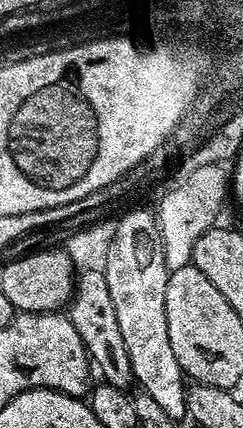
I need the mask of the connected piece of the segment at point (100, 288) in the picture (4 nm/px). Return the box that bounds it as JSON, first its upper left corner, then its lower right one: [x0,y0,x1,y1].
[66,269,134,389]

